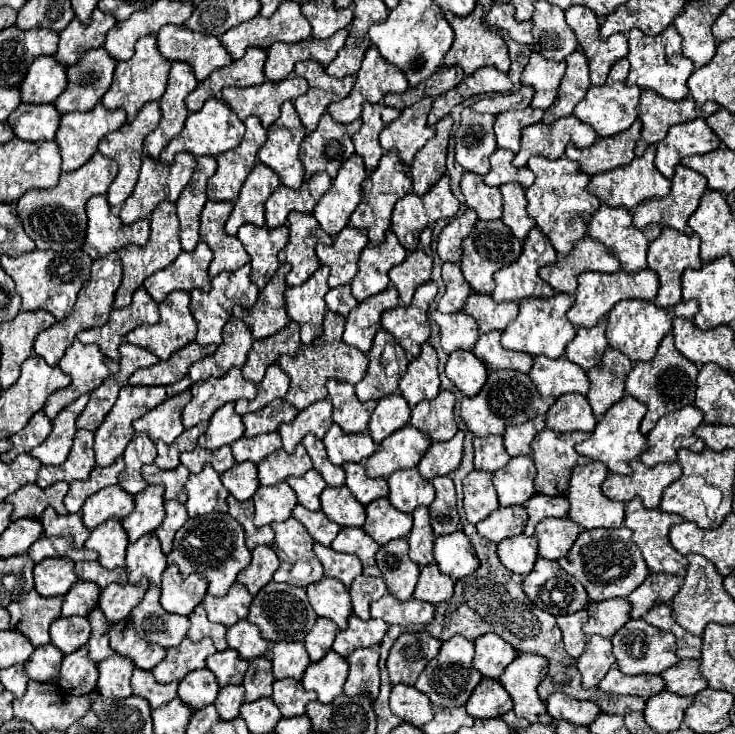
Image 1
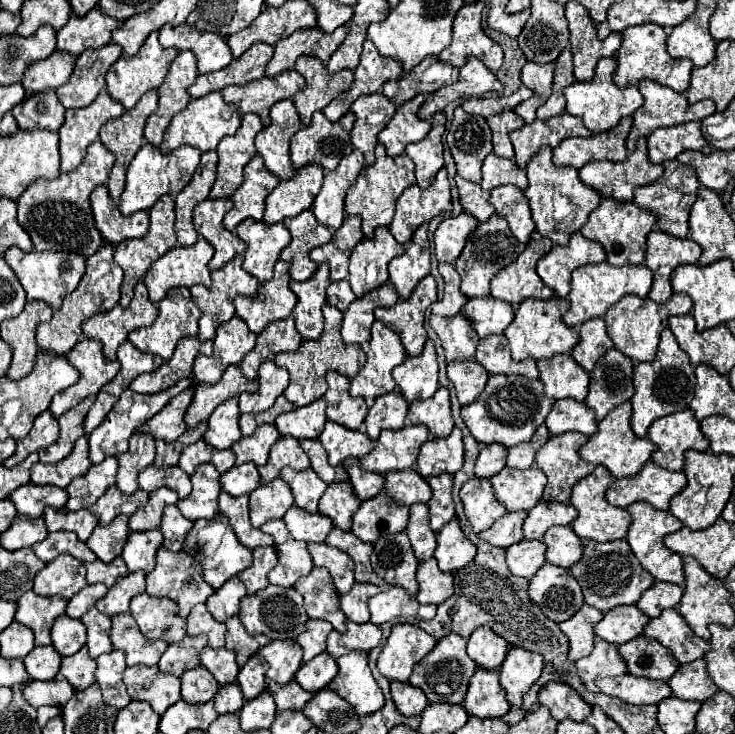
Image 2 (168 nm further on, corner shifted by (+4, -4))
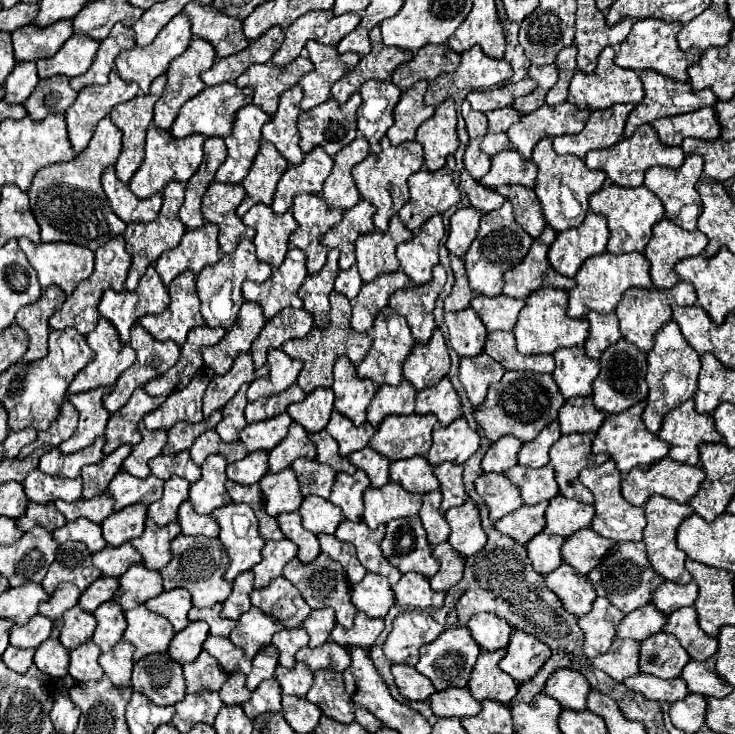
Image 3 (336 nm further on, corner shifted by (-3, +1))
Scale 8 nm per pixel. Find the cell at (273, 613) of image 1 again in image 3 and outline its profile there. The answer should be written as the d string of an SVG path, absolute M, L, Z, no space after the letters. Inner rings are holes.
M284 577L274 579L264 589L254 589L250 599L254 607L264 611L264 615L276 619L286 629L302 627L302 621L310 613L310 607L302 599L300 591Z

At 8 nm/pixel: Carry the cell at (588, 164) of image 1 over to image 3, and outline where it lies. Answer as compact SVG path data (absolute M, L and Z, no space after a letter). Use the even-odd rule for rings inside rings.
M624 103L602 111L594 111L580 133L556 137L554 149L560 155L568 153L584 159L588 151L614 147L624 139L624 123L632 109L634 109L632 103Z

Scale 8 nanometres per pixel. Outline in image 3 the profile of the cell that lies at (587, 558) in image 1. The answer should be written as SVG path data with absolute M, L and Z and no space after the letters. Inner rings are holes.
M642 541L640 543L614 543L612 551L600 561L600 565L588 573L588 579L592 581L596 593L606 597L622 613L630 613L636 607L650 603L652 591L656 591L656 587L664 583L664 577L660 577L652 569L646 555L646 545Z

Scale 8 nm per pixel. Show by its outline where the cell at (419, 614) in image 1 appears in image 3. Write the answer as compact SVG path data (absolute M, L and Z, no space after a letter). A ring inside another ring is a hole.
M418 573L402 575L402 579L392 587L392 591L394 591L394 597L396 597L394 605L396 607L404 607L404 609L440 609L442 603L444 603L444 593L432 591L428 579L424 579Z

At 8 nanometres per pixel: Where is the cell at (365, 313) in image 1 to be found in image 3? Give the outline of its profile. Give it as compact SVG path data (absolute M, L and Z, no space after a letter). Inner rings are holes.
M404 271L380 275L374 281L364 283L352 309L352 319L350 319L352 329L358 333L368 333L380 309L388 305L390 295L396 293L398 289L408 289L408 287L410 287L410 279L406 277Z

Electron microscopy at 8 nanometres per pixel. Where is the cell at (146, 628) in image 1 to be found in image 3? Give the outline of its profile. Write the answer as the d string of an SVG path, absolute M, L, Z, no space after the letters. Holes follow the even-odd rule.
M172 589L172 591L164 591L162 595L156 595L152 599L148 599L144 603L146 609L150 609L152 613L158 613L162 617L166 617L176 631L182 631L188 625L188 611L192 609L192 601L188 591L184 589Z

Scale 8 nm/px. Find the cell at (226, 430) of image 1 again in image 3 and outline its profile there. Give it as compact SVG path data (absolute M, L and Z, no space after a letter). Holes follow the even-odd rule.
M242 385L238 389L238 393L224 405L222 409L222 421L216 425L218 435L222 437L222 441L232 443L238 439L238 433L246 427L246 419L244 419L244 407L246 407L246 389L248 385Z

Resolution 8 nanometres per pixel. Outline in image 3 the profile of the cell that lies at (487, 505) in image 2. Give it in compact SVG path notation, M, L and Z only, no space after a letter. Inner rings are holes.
M482 473L474 485L476 485L476 491L482 497L484 505L488 507L494 523L500 517L508 515L510 511L514 511L522 505L522 499L520 499L516 485L512 485L504 475Z

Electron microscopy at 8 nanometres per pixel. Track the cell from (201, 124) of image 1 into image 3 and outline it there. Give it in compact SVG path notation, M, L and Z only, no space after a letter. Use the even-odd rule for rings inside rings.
M220 83L214 87L206 87L202 93L198 93L196 97L192 97L188 103L182 105L174 125L170 127L170 133L174 135L174 139L182 139L194 133L200 133L206 137L228 137L234 127L236 111L248 105L249 102L252 103L252 97L246 97L244 91L232 83Z

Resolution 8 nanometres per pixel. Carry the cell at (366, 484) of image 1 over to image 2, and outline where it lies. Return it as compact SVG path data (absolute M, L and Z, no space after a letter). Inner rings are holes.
M357 458L345 460L343 466L345 466L345 470L347 470L347 474L349 474L351 482L353 482L353 488L355 488L355 494L359 496L359 500L373 498L383 490L383 486L385 486L383 474L363 470Z

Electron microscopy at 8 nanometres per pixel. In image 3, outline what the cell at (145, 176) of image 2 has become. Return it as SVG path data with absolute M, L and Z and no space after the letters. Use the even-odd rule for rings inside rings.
M150 125L148 135L146 135L146 157L128 183L132 193L138 199L148 199L156 193L162 193L166 183L170 183L170 181L186 183L198 171L198 167L202 163L204 139L206 139L204 135L188 135L184 139L172 139L172 135L168 131L160 131L154 125Z

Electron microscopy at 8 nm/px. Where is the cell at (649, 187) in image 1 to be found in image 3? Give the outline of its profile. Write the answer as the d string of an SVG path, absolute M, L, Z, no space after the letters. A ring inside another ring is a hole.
M640 125L632 137L622 139L618 145L608 147L608 149L596 149L586 155L586 165L588 169L594 171L604 171L608 179L620 187L640 187L644 179L644 171L648 167L670 167L678 169L684 161L684 153L680 147L666 147L660 143L656 131L652 125Z

